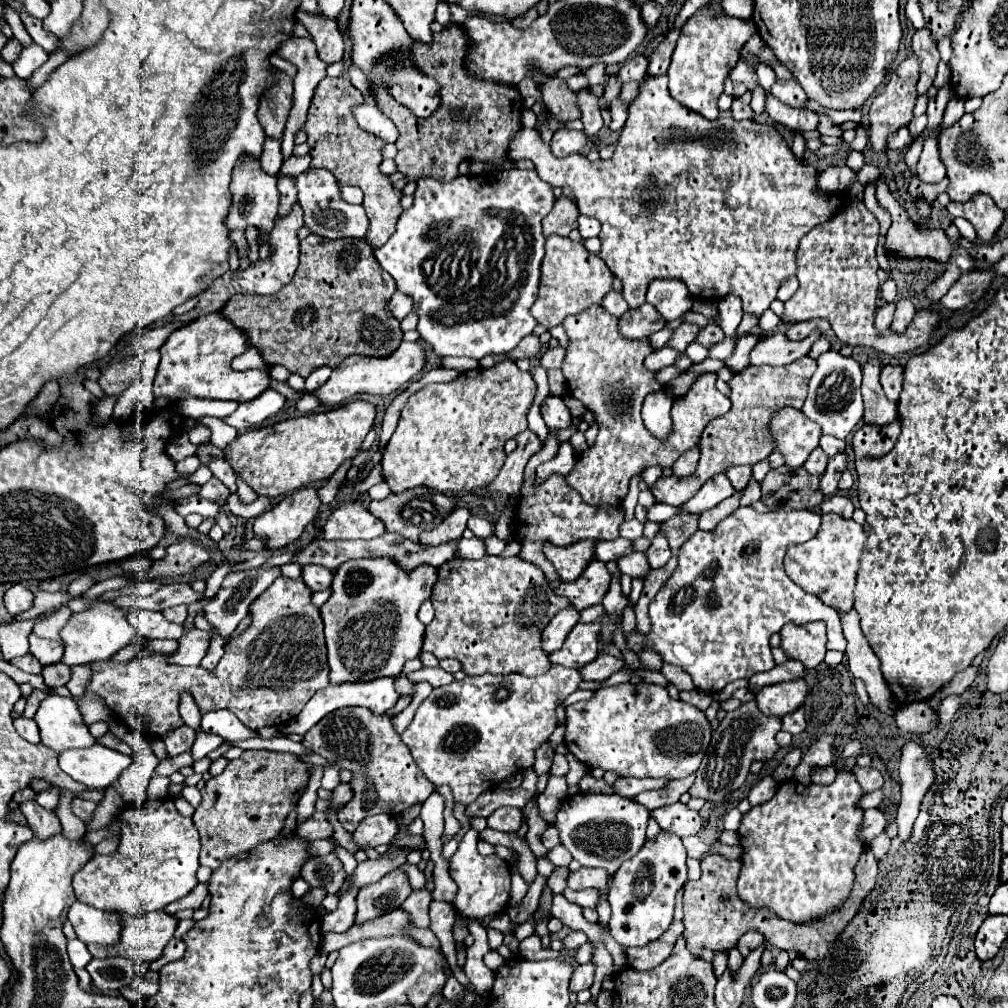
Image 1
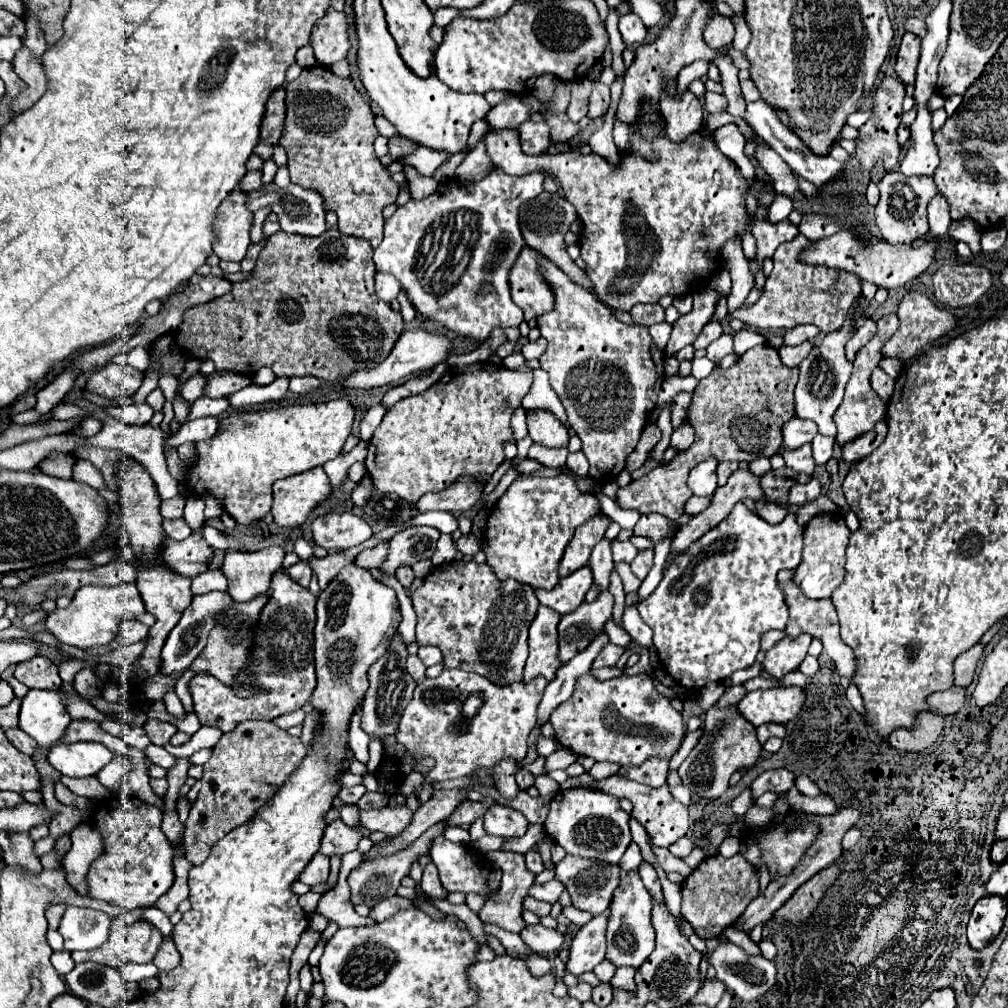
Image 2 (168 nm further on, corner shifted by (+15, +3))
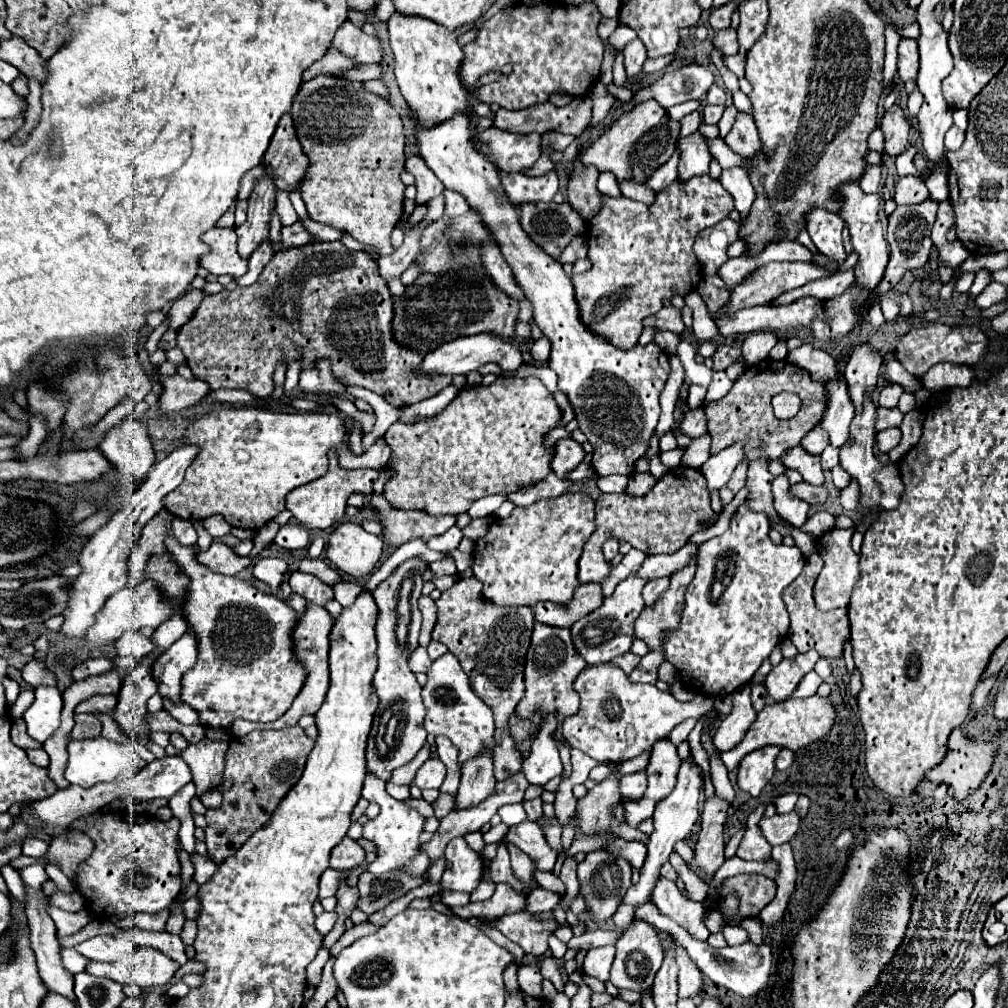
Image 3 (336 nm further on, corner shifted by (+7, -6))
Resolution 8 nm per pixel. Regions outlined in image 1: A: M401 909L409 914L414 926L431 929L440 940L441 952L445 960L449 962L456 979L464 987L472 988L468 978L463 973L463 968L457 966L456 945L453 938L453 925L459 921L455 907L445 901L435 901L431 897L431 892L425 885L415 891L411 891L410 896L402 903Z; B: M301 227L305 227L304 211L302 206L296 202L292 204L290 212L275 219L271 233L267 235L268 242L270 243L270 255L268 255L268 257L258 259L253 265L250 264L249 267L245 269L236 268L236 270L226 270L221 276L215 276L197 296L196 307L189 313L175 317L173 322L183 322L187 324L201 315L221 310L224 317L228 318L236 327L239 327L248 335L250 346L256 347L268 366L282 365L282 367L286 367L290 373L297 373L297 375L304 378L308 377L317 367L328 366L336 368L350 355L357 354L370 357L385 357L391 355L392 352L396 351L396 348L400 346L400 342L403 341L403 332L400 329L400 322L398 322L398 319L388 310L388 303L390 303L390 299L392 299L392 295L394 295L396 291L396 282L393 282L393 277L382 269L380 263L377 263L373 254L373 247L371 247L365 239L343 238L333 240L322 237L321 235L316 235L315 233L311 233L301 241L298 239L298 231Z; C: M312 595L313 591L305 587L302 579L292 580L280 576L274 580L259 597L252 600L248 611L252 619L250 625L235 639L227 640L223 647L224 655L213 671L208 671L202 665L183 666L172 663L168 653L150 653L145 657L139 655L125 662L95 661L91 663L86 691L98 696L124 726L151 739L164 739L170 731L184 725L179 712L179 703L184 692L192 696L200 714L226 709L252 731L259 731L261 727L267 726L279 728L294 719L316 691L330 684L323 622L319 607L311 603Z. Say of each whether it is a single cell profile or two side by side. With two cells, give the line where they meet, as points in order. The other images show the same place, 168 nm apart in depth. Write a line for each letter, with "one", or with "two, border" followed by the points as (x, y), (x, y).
A: two, border (432, 899), (428, 905), (429, 928)
B: two, border (300, 240), (299, 264), (289, 283), (271, 294), (234, 294), (223, 305), (221, 310)
C: one

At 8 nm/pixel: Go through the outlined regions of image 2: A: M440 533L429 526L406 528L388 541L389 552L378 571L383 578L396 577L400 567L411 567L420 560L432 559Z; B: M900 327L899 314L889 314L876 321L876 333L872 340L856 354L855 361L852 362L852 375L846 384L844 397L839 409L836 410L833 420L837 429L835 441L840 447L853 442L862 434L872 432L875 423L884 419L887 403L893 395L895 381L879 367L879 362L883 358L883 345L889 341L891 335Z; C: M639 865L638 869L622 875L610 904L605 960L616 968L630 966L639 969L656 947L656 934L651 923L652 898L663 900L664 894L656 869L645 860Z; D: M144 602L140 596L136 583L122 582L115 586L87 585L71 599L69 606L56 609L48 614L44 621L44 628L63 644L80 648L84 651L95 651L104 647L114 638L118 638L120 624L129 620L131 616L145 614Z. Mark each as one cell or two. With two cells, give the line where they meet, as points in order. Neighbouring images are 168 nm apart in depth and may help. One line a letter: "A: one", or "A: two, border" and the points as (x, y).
A: one
B: two, border (878, 367), (871, 373), (869, 383), (886, 404)
C: two, border (638, 869), (642, 885), (652, 897)
D: one

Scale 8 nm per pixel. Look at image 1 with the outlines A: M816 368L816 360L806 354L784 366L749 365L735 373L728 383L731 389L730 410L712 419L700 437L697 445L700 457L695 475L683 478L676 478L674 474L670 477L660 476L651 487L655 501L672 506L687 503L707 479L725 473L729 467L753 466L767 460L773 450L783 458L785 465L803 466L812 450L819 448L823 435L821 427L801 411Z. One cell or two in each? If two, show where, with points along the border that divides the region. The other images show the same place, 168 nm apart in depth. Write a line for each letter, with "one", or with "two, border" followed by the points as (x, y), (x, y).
A: two, border (800, 409), (781, 406), (771, 415), (768, 435), (773, 449)

